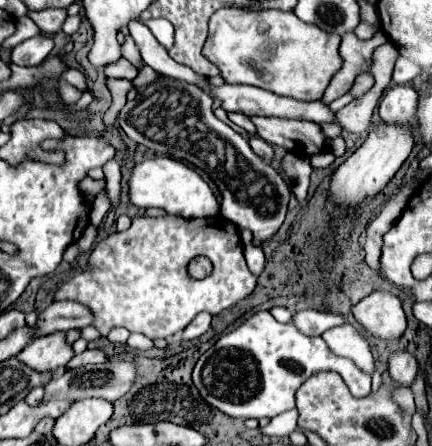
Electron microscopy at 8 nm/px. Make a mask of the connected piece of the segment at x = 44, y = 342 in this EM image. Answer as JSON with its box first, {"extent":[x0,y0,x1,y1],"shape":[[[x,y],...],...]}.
{"extent":[17,332,75,372],"shape":[[[65,332],[39,336],[31,340],[17,358],[23,364],[29,364],[29,368],[35,368],[39,372],[57,372],[65,368],[65,364],[75,356],[65,336],[67,336]]]}

